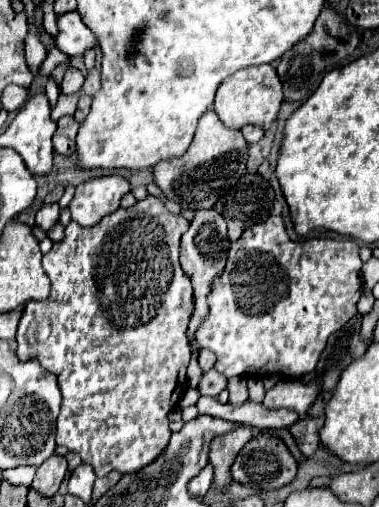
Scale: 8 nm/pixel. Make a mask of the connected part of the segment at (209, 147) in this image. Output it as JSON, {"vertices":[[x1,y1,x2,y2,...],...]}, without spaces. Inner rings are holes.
{"vertices":[[208,110,198,122,188,152,180,158,156,164,156,168,152,170,154,184,162,190,162,194,168,200,178,202,182,208,194,210,212,208,216,200,222,196,222,192,232,188,232,184,236,184,236,180,244,174,246,160,248,160,248,144,242,138,242,134,226,128,216,116,216,112]]}

